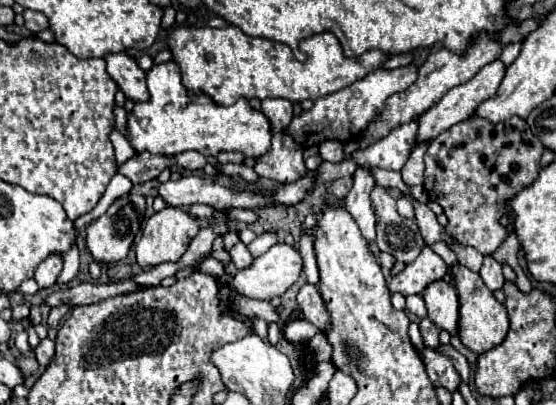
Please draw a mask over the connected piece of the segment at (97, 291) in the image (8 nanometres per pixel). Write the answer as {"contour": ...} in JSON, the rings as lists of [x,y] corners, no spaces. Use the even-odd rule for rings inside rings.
{"contour":[[[132,278],[122,280],[122,282],[110,282],[110,284],[98,284],[98,282],[82,282],[74,288],[66,288],[66,290],[58,290],[54,294],[50,294],[46,298],[46,302],[50,306],[60,306],[60,304],[68,304],[68,306],[80,306],[80,304],[94,304],[100,300],[106,300],[110,296],[118,296],[118,294],[128,294],[128,292],[136,292],[136,290],[144,290],[146,286],[140,286],[138,282],[134,282]]]}

